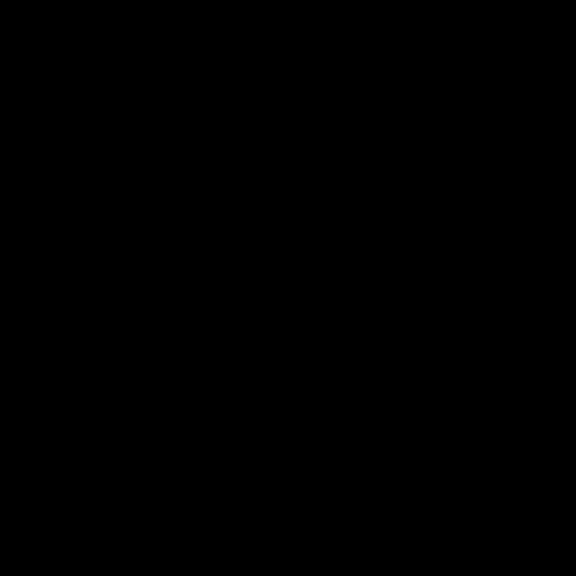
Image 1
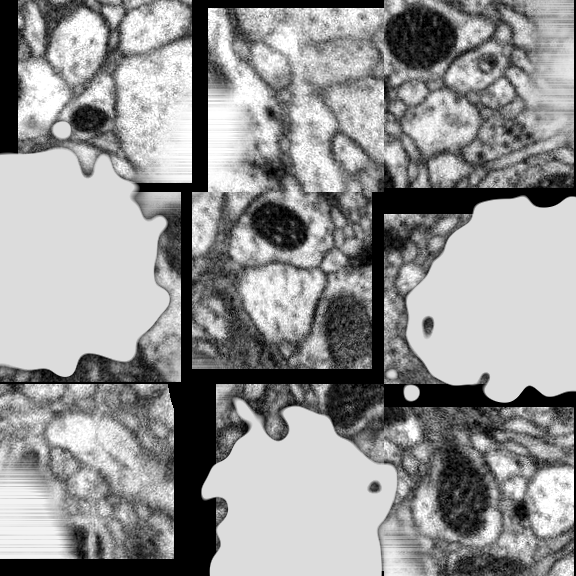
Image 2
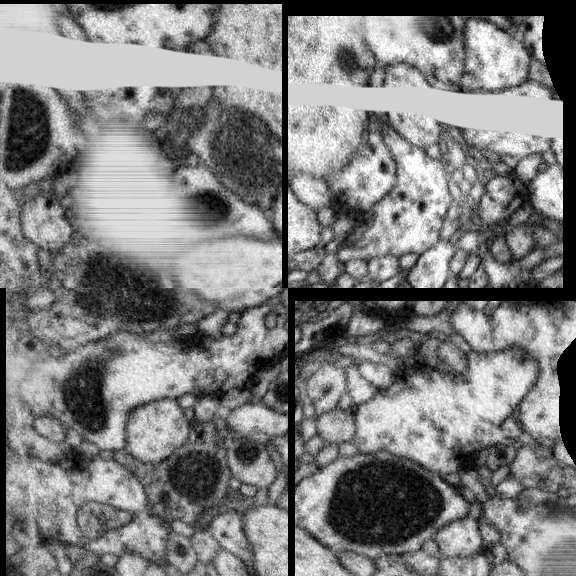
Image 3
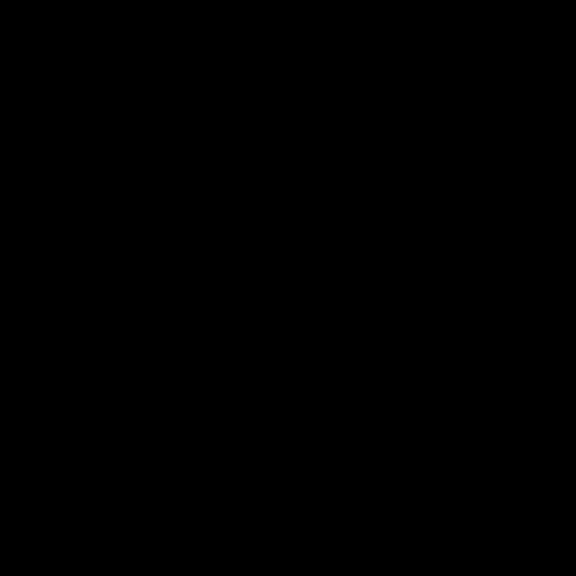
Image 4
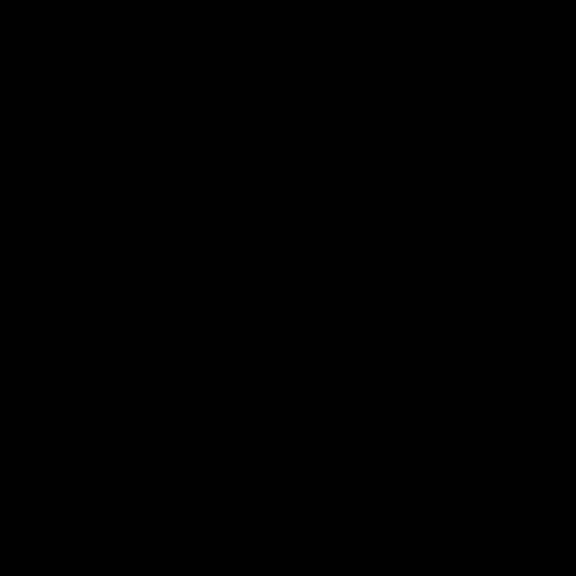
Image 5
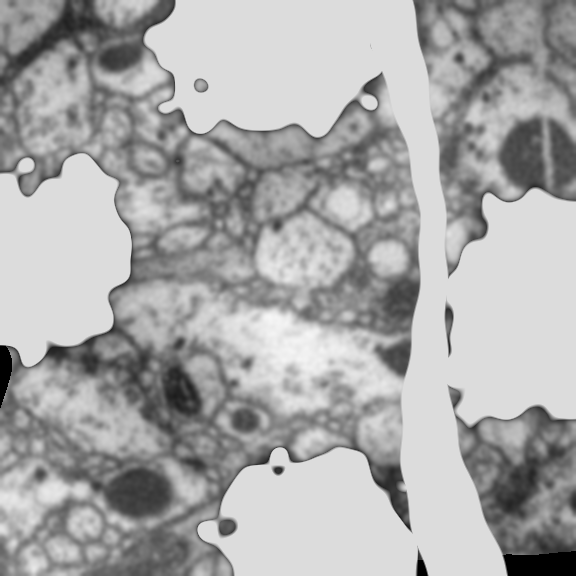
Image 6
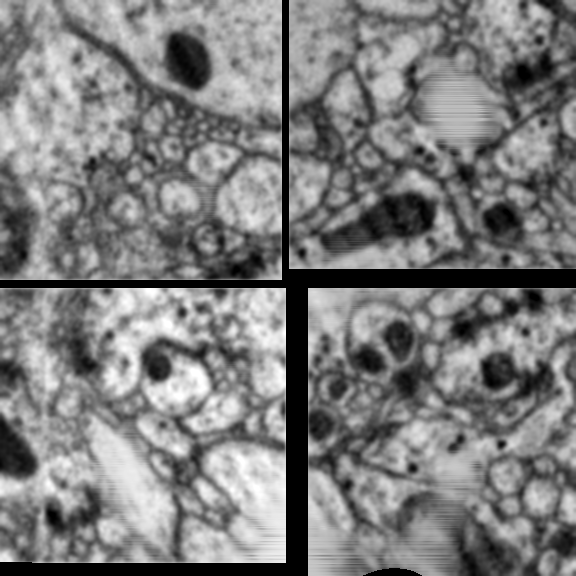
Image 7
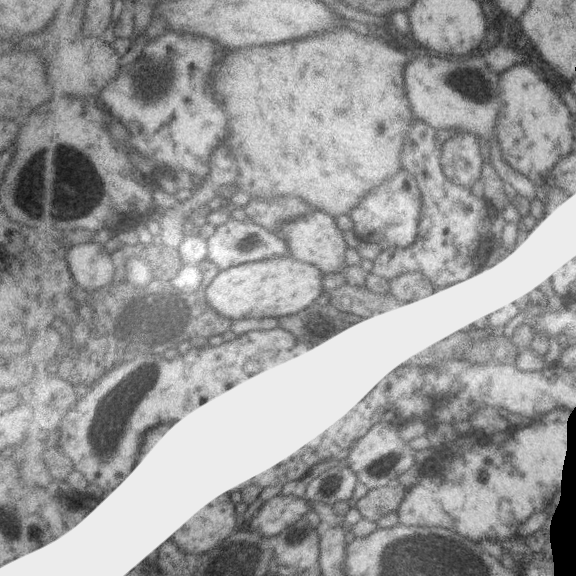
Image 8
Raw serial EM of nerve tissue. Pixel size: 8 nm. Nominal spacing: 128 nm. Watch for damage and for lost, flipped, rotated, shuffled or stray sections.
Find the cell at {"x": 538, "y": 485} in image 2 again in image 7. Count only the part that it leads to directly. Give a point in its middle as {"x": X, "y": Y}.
{"x": 175, "y": 382}

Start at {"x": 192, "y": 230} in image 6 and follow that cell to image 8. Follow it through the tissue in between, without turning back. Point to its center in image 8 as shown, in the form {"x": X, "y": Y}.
{"x": 413, "y": 287}

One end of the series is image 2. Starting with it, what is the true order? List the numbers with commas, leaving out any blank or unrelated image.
2, 3, 8, 6, 7

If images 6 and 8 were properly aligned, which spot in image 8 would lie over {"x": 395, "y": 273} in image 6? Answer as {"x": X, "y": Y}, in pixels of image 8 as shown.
{"x": 173, "y": 296}

